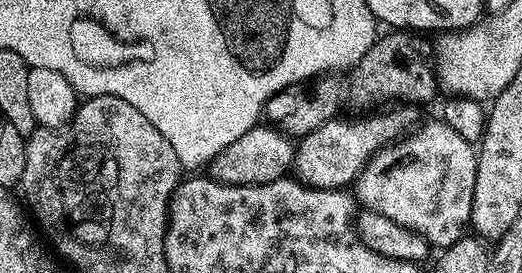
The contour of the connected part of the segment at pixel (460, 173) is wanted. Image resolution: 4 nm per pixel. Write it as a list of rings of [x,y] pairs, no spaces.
[[[434,120],[426,126],[418,125],[396,142],[390,142],[388,146],[374,152],[357,173],[355,198],[368,213],[385,216],[387,220],[393,220],[395,224],[423,236],[429,241],[430,247],[444,248],[455,244],[470,225],[469,213],[473,207],[476,167],[474,143],[463,140],[447,123]]]

